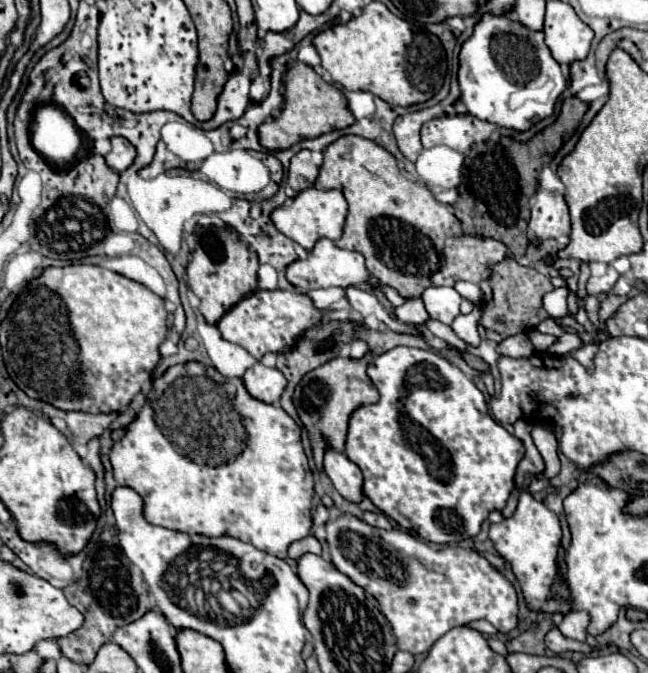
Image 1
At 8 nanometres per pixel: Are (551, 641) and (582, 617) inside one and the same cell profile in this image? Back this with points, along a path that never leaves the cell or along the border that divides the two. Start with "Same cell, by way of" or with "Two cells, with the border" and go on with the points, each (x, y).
Two cells, with the border (557, 631), (561, 631), (567, 638), (575, 639), (578, 641), (585, 641)

